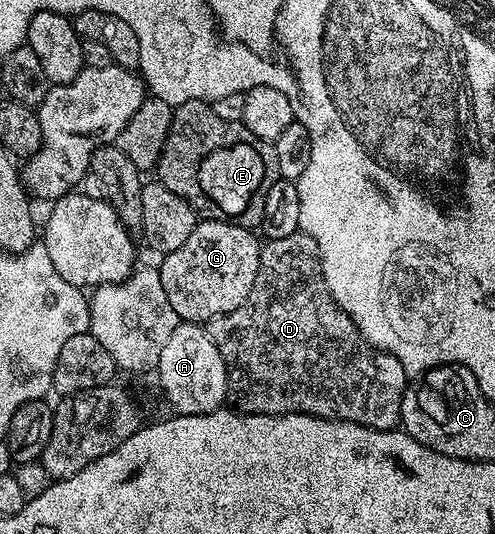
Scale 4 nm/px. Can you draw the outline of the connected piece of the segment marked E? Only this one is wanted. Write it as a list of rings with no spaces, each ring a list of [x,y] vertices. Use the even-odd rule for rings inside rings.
[[[246,129],[243,137],[223,141],[215,149],[207,149],[195,165],[195,185],[199,185],[199,201],[192,207],[196,214],[213,221],[230,221],[244,227],[258,227],[265,211],[265,195],[279,177],[279,168],[272,142],[257,139]],[[251,213],[251,217],[247,217]]]

